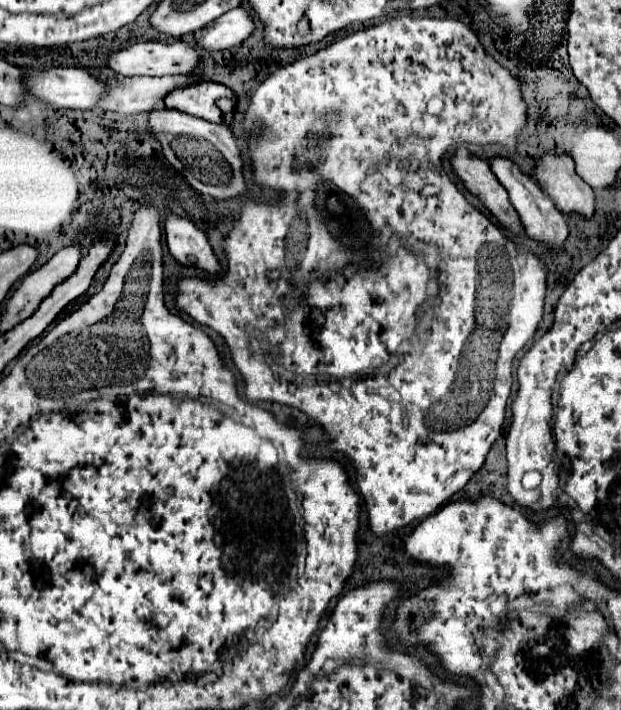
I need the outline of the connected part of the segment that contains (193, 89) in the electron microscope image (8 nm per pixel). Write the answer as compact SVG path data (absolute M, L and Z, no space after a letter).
M197 81L193 85L173 89L163 99L167 109L177 109L193 117L229 125L233 121L233 109L223 109L221 105L235 105L235 95L231 89L211 81Z

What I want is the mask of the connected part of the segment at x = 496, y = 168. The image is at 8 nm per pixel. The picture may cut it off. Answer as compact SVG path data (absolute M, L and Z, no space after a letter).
M501 157L495 159L495 161L491 163L491 169L493 169L493 173L497 175L499 183L507 189L509 199L511 199L511 205L513 205L515 211L519 213L519 219L521 219L527 235L529 235L531 239L535 239L535 241L545 241L545 243L555 245L555 247L563 245L563 241L565 241L567 235L569 235L565 215L553 205L553 201L549 199L549 195L537 185L537 181L531 179L529 175L521 173L519 167L517 167L513 161L509 161L509 159L501 159Z

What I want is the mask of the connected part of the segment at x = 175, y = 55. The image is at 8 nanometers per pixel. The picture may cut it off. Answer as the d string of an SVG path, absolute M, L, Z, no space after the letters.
M157 41L135 43L131 47L109 53L107 57L107 67L121 75L187 75L193 71L193 67L197 67L197 63L199 55L195 47L183 41L171 45Z

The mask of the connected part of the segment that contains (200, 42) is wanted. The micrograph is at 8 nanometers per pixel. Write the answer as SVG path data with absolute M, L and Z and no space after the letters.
M237 7L233 11L223 13L215 21L211 21L207 27L193 33L197 47L207 53L227 51L239 43L243 43L255 29L255 23L243 7Z

